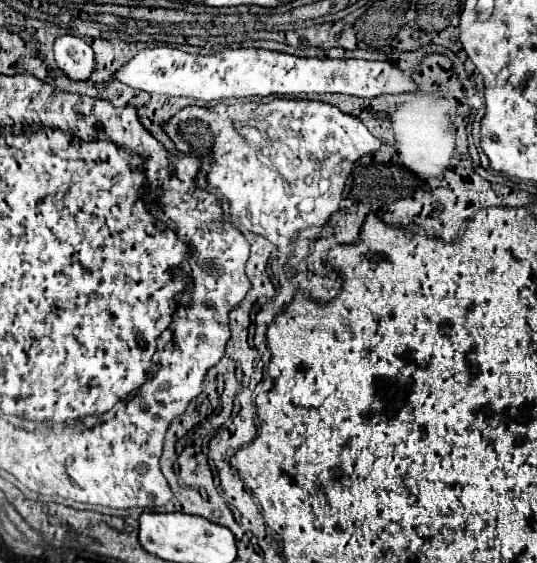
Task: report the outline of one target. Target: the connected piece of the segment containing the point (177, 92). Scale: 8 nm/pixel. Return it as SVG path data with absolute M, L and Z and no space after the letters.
M168 46L140 50L134 58L122 64L116 74L122 84L148 94L162 96L188 96L202 102L230 100L244 96L268 96L268 94L312 94L312 92L338 92L360 98L374 98L382 94L414 94L416 82L400 68L388 62L370 60L320 60L298 58L262 48L226 48L216 54L188 54Z

